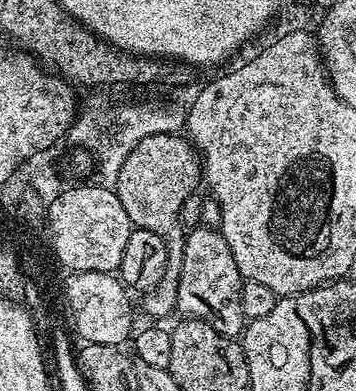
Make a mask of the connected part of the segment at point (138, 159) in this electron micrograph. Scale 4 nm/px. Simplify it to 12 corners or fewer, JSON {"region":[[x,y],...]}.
{"region":[[184,135],[139,142],[115,181],[134,228],[169,251],[144,293],[174,315],[187,235],[181,207],[198,191],[201,154]]}

